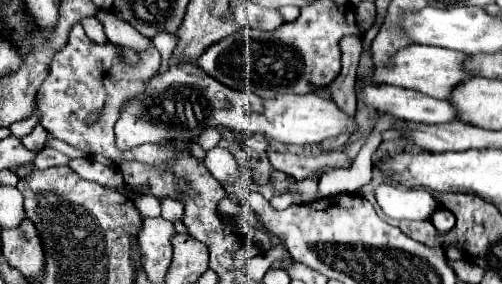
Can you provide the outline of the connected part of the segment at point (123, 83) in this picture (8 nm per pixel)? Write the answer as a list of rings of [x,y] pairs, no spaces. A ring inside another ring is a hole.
[[[76,23],[70,29],[66,47],[56,53],[50,67],[52,71],[48,73],[46,81],[38,91],[36,109],[42,113],[42,99],[44,99],[44,111],[48,113],[44,113],[42,125],[52,137],[62,139],[76,149],[82,149],[94,161],[104,163],[108,167],[118,167],[118,163],[124,160],[137,160],[154,167],[164,167],[172,159],[174,149],[161,144],[148,143],[125,152],[116,149],[114,145],[114,125],[119,118],[120,109],[126,105],[128,99],[144,91],[146,81],[152,75],[156,75],[160,67],[160,53],[156,47],[140,51],[138,65],[128,65],[122,63],[114,43],[106,45],[92,43],[86,37],[84,27]],[[92,111],[100,111],[100,121],[96,121],[94,125],[84,125],[84,119]]]

